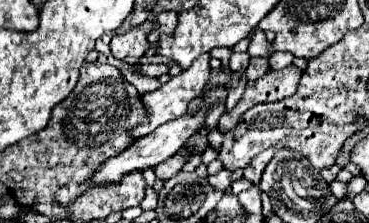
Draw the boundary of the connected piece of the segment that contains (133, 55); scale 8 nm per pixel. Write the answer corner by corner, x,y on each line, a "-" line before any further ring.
145,21
139,27
123,33
123,35
113,35
113,39
111,39
111,53
113,53
113,57
117,57
121,61
127,61
131,65
137,65
139,59
149,49
147,35
153,29
155,29
155,23
153,21

